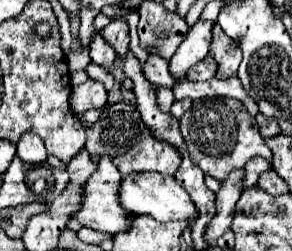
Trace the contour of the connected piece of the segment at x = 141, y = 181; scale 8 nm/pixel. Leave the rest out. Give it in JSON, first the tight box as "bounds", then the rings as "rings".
{"bounds":[118,172,198,222],"rings":[[[136,172],[122,180],[118,190],[120,204],[134,212],[134,214],[148,214],[156,218],[158,222],[170,222],[170,220],[188,220],[192,222],[198,214],[194,202],[184,192],[184,188],[176,182],[174,176],[164,176],[160,172]]]}

